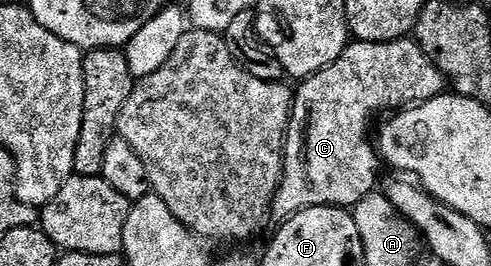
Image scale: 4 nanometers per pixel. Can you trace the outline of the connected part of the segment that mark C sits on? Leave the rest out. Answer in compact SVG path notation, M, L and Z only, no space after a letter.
M402 39L399 41L384 41L383 43L371 43L370 41L354 40L343 51L343 55L339 55L339 59L335 59L335 63L331 63L327 67L323 67L323 71L319 71L315 75L304 78L300 82L301 86L296 86L293 95L293 110L289 116L289 131L285 134L285 166L281 172L281 185L277 188L277 194L273 200L273 208L271 210L272 220L280 223L286 221L289 217L294 217L301 209L310 209L316 205L335 205L338 207L354 207L366 195L374 192L379 185L379 177L377 181L377 165L379 166L379 153L369 142L369 124L373 121L376 113L381 113L384 109L393 108L393 111L400 110L402 107L412 107L420 102L429 101L432 97L439 97L446 92L447 82L444 75L435 67L435 63L431 63L431 59L423 52L421 46L413 39Z

